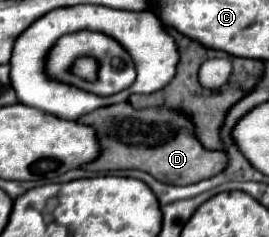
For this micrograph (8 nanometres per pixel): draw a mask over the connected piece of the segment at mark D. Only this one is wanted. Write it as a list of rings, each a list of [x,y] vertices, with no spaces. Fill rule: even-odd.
[[[129,102],[103,106],[85,114],[77,120],[79,124],[91,126],[97,134],[97,144],[101,148],[99,156],[93,162],[83,164],[81,168],[91,172],[107,172],[107,170],[143,170],[153,178],[167,184],[195,184],[205,178],[215,176],[227,164],[227,156],[223,152],[205,150],[193,134],[193,124],[183,112],[177,110],[135,110]],[[121,140],[137,140],[137,142],[121,142]]]

